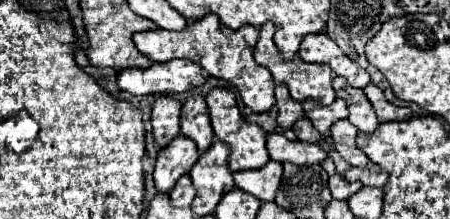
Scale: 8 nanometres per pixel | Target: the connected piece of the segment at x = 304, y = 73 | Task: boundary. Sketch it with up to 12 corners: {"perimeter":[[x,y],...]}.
{"perimeter":[[275,26],[259,30],[255,60],[287,84],[291,98],[331,104],[333,70],[299,56],[281,58]]}

